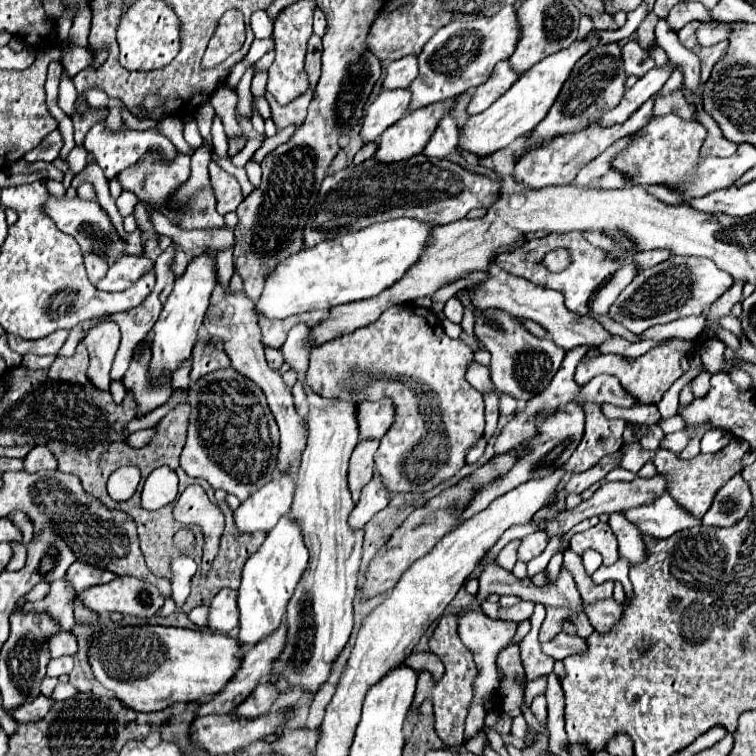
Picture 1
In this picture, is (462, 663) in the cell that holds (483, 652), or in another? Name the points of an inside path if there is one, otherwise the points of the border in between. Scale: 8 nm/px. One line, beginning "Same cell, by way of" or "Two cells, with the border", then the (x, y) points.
Two cells, with the border (457, 615), (457, 629), (460, 640), (473, 652), (473, 661), (476, 663), (477, 668), (477, 676), (473, 683), (473, 698), (465, 719), (464, 740)

